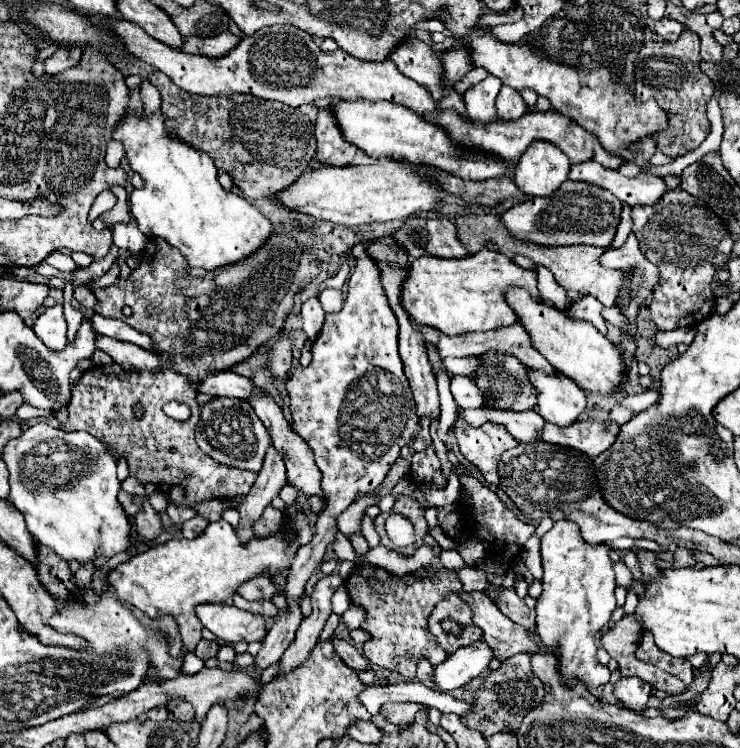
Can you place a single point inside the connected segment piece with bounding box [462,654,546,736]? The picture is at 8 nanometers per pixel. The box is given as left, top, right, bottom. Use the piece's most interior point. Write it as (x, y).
(509, 692)

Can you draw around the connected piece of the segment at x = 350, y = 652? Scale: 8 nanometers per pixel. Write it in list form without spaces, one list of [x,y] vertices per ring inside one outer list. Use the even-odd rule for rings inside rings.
[[[334,636],[334,640],[332,640],[332,644],[334,644],[334,648],[336,648],[336,652],[338,652],[338,656],[350,666],[350,668],[354,668],[354,670],[366,670],[366,668],[370,668],[370,664],[368,664],[368,660],[364,660],[362,656],[360,656],[360,652],[356,650],[356,646],[352,646],[350,642],[346,642],[346,640],[342,640],[340,636]]]

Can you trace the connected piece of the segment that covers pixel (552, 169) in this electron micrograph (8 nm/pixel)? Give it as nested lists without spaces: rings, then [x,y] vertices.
[[[534,140],[516,166],[514,182],[528,196],[548,196],[568,180],[568,172],[570,160],[560,148]]]

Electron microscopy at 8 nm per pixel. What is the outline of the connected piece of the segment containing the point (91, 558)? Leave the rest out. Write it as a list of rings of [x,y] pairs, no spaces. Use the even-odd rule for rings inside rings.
[[[38,422],[38,424],[30,426],[28,430],[24,430],[20,438],[10,440],[10,442],[6,444],[2,456],[4,456],[4,462],[6,462],[8,470],[10,470],[10,496],[8,496],[8,500],[24,514],[26,526],[28,526],[30,534],[32,534],[40,544],[46,544],[48,548],[54,548],[54,552],[58,552],[58,556],[62,556],[62,560],[66,560],[66,562],[76,560],[76,562],[80,562],[80,564],[92,562],[92,564],[94,564],[94,570],[98,572],[98,570],[102,570],[102,566],[104,566],[114,554],[124,552],[124,550],[130,550],[130,548],[134,546],[134,542],[132,542],[132,538],[130,538],[130,536],[132,536],[132,520],[128,518],[128,514],[126,514],[124,508],[122,508],[122,504],[118,502],[118,492],[122,490],[122,482],[116,478],[116,460],[110,456],[110,452],[104,448],[104,444],[102,444],[98,438],[94,438],[94,436],[88,434],[88,432],[62,432],[62,428],[56,428],[56,426],[48,424],[48,422]]]

